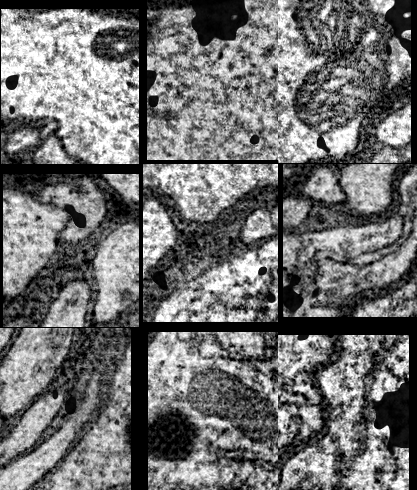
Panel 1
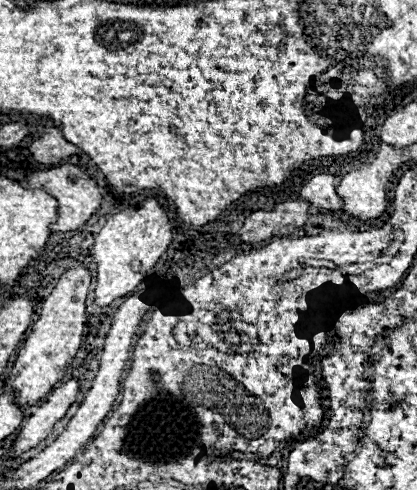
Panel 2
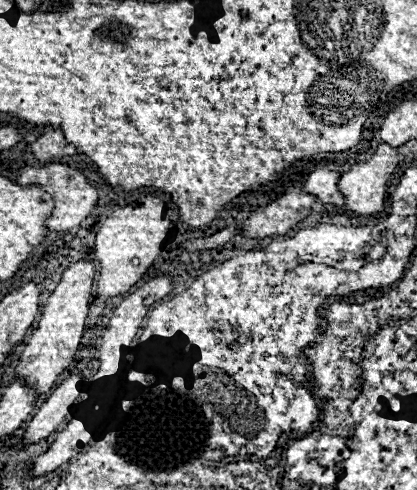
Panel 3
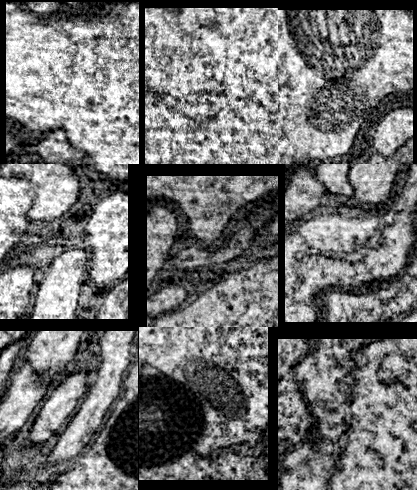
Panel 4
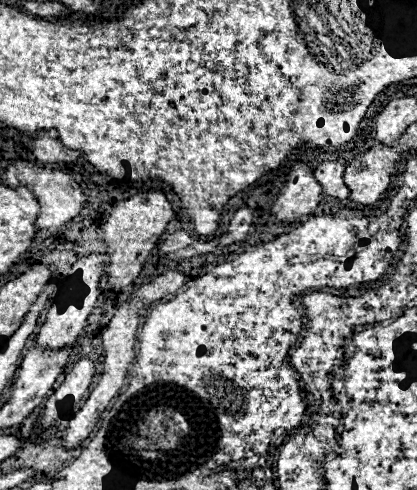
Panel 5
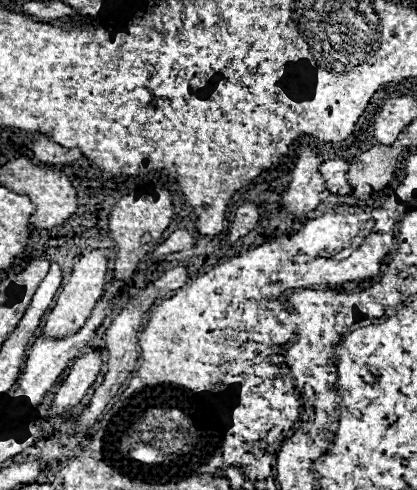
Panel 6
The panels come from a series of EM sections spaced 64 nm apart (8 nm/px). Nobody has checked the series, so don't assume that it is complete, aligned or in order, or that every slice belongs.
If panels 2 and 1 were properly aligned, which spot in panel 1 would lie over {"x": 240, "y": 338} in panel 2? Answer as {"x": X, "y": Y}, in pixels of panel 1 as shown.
{"x": 249, "y": 343}

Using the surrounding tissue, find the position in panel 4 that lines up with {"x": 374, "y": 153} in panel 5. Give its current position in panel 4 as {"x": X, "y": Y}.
{"x": 370, "y": 162}

